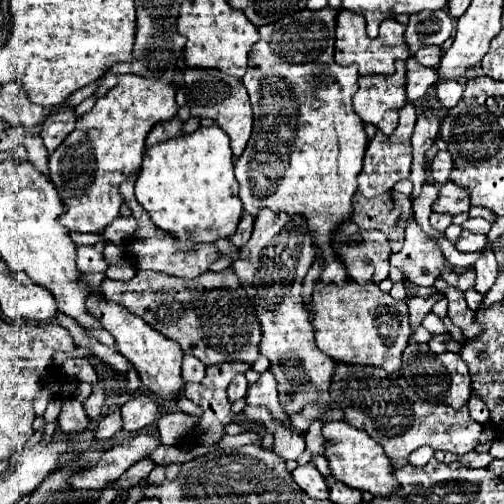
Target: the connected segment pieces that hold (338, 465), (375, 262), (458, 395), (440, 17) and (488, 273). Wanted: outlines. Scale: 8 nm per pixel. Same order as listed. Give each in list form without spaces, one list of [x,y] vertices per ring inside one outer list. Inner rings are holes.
[[[327,422],[323,426],[323,434],[327,436],[327,460],[333,472],[333,478],[347,484],[349,488],[367,490],[375,496],[393,496],[399,490],[399,482],[393,478],[391,458],[385,456],[383,446],[377,444],[367,432],[353,428],[347,422]]]
[[[355,222],[341,224],[333,236],[333,250],[345,262],[345,268],[347,268],[351,280],[355,280],[357,284],[379,284],[389,278],[391,250],[389,250],[387,238],[381,230],[363,230]]]
[[[409,344],[403,352],[403,372],[401,376],[407,380],[407,384],[415,390],[415,394],[431,404],[447,404],[451,408],[463,408],[467,406],[471,398],[471,378],[469,370],[463,364],[459,354],[443,352],[433,354],[427,344]]]
[[[417,12],[409,16],[407,24],[407,44],[411,54],[415,54],[419,48],[435,44],[441,46],[453,32],[453,18],[445,12]]]
[[[491,242],[485,244],[483,254],[481,254],[481,258],[475,262],[473,270],[477,272],[475,290],[481,292],[481,294],[487,294],[489,288],[495,284],[495,278],[497,278],[497,272],[499,272],[499,264],[497,264],[497,260],[495,260],[495,254],[493,254],[493,248],[491,248]]]

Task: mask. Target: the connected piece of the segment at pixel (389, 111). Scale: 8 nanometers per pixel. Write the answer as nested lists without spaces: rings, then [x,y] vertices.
[[[395,62],[395,74],[391,76],[361,76],[359,78],[359,90],[353,96],[353,110],[361,116],[363,122],[375,124],[383,134],[393,134],[397,128],[397,114],[399,108],[407,102],[405,98],[405,62]]]

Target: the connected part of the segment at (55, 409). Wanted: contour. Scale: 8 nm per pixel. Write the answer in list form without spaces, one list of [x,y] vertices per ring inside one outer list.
[[[54,398],[48,404],[46,411],[43,415],[46,424],[49,422],[54,422],[58,419],[62,406],[62,403],[60,402],[62,401],[59,400],[59,398]]]

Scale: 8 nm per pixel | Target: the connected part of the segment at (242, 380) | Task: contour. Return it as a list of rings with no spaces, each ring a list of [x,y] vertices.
[[[239,374],[237,378],[233,378],[231,384],[229,384],[229,388],[227,388],[229,400],[231,400],[231,402],[241,400],[241,398],[245,396],[245,392],[247,392],[247,386],[249,386],[249,382],[247,382],[247,378],[245,378],[243,374]]]

